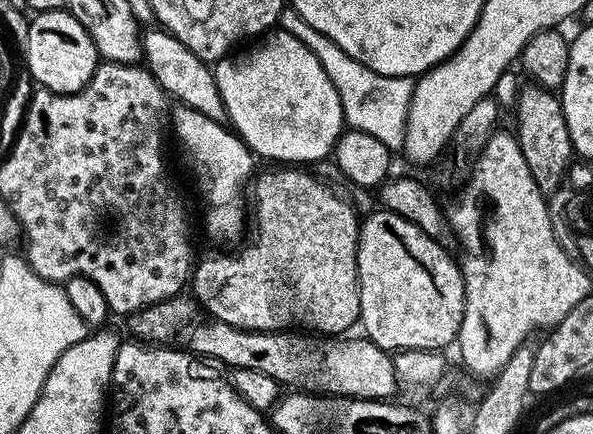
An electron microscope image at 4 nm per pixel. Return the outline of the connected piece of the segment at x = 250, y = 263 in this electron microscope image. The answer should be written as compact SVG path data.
M269 166L269 169L267 169L266 172L260 172L261 171L258 171L256 173L255 179L251 184L251 200L252 203L253 200L255 203L257 203L257 241L255 241L254 244L250 246L250 248L243 249L242 252L229 252L226 254L226 256L209 256L206 258L206 260L198 259L191 273L192 297L196 300L196 303L200 305L202 309L204 309L204 311L206 308L206 310L210 312L208 315L212 317L212 319L223 322L227 326L235 326L239 330L247 330L248 332L279 332L288 329L290 327L288 324L293 324L296 322L296 320L298 320L298 322L301 324L307 324L313 327L317 332L326 332L324 335L329 338L337 338L342 334L348 333L345 331L347 331L348 328L352 326L352 324L356 325L361 319L361 287L357 281L357 243L359 242L359 234L361 233L361 220L359 219L359 215L357 216L356 210L353 209L352 202L349 200L344 200L344 198L341 197L340 194L337 193L331 185L324 184L324 182L321 181L319 177L312 176L312 174L309 173L309 170L306 170L301 166Z

